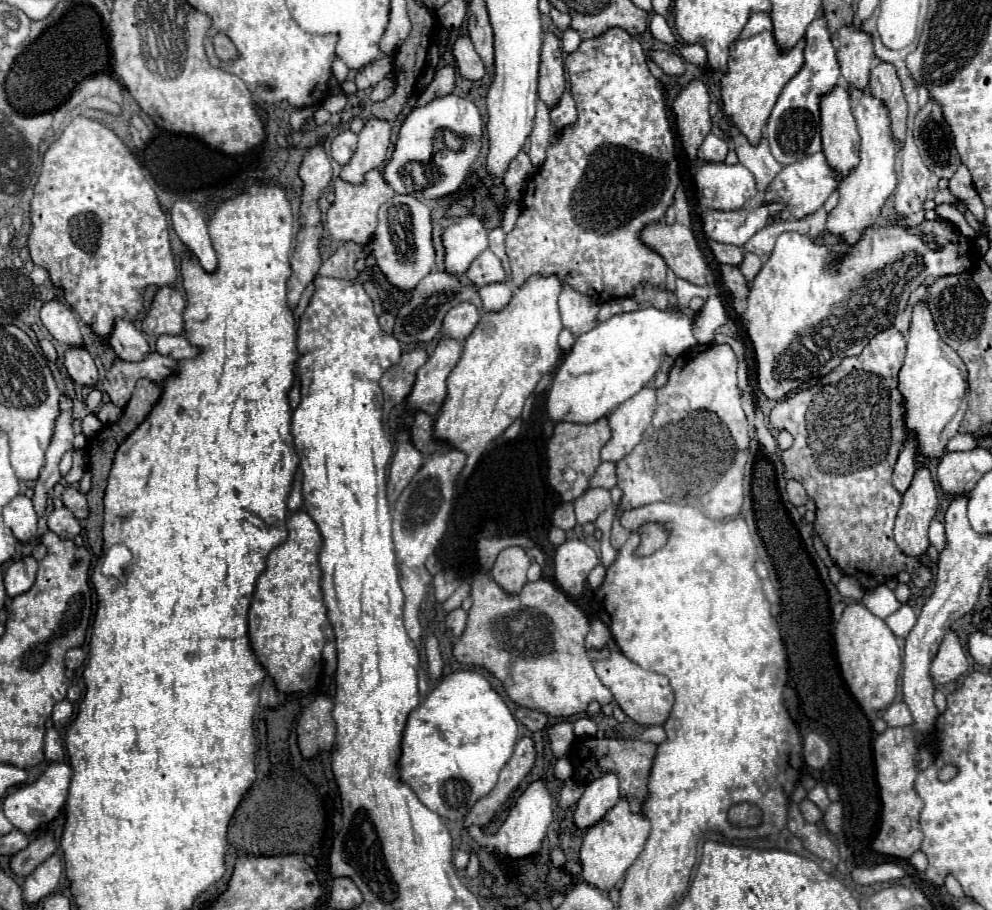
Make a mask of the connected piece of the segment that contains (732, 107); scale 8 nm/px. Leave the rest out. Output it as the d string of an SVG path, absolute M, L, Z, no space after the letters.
M750 13L748 23L744 25L736 43L732 45L728 73L722 77L724 113L740 133L746 133L746 137L750 137L750 141L758 141L758 137L762 137L762 127L766 125L772 107L778 101L778 95L782 93L784 85L802 69L804 47L806 41L800 39L792 49L780 49L774 37L770 13Z

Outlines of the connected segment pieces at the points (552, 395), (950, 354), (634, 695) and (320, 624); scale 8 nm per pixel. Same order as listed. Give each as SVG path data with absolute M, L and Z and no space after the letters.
M646 307L612 315L608 321L598 323L592 331L578 337L556 369L546 403L548 417L552 421L598 421L598 417L610 415L628 397L646 387L666 353L678 357L694 345L696 337L692 333L692 321L678 309L662 311Z
M918 301L912 307L908 349L900 369L898 389L906 397L906 429L916 431L920 451L926 457L942 457L944 447L958 432L968 407L967 375L964 361L942 341L928 309L928 301Z
M594 621L592 629L590 629L588 637L586 637L586 647L588 649L602 649L602 645L610 647L610 657L604 659L604 661L596 661L594 669L596 669L598 677L600 677L600 681L612 691L612 695L614 695L616 703L622 707L622 711L630 719L634 719L636 723L640 723L644 727L664 725L670 711L672 711L672 705L674 705L674 691L670 687L668 677L660 675L660 673L654 673L654 671L646 671L640 665L632 663L628 657L624 657L616 649L608 627L602 621Z
M306 511L290 513L290 517L286 519L286 527L288 539L270 551L266 571L260 575L256 583L256 591L248 613L250 643L258 661L264 665L264 669L270 673L270 677L282 693L310 693L318 687L318 679L322 673L322 647L326 641L334 641L334 631L328 621L320 589L322 571L318 565L318 553L322 549L322 535L318 531L318 525Z

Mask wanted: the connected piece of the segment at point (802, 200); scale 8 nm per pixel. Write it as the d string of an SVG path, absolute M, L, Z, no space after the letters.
M814 153L814 155L804 157L798 163L786 165L778 173L778 177L770 183L770 189L766 191L766 197L786 197L786 201L790 201L790 213L786 213L786 219L790 219L790 217L802 219L802 217L814 213L818 207L822 207L824 201L830 197L830 193L838 189L838 179L834 179L834 177L836 177L836 171L826 161L826 155L824 153Z

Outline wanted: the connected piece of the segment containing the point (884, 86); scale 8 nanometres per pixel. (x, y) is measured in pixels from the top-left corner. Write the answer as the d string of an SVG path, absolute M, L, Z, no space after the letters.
M880 61L870 75L870 89L874 93L874 97L886 101L886 107L890 109L890 119L892 119L892 129L894 129L894 137L898 141L904 141L904 133L906 133L906 115L908 115L908 107L906 107L906 99L902 93L902 85L896 73L896 67L892 63Z

